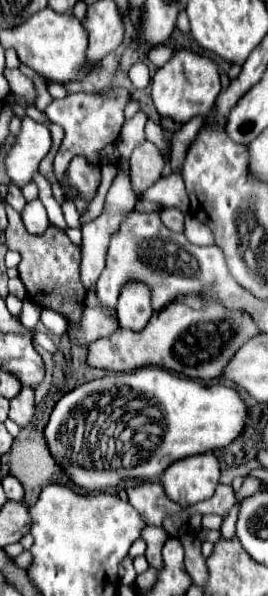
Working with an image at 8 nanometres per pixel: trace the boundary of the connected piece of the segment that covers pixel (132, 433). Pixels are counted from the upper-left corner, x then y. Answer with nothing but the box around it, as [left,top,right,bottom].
[45,368,247,492]

